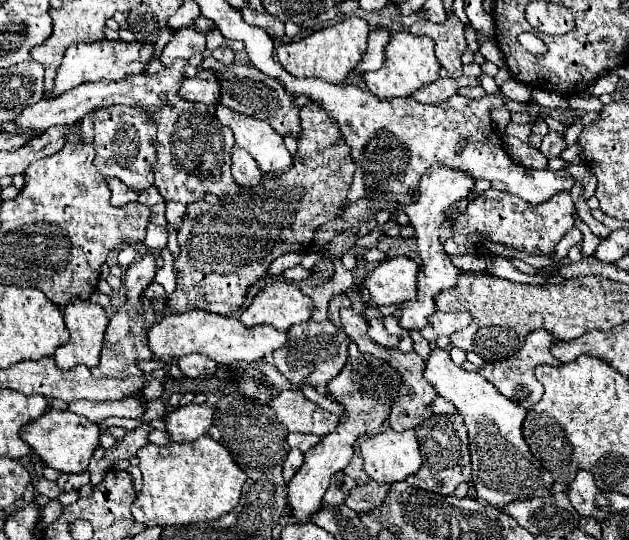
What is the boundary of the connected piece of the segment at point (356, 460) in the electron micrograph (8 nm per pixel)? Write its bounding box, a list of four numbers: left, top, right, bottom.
[344,448,368,482]

